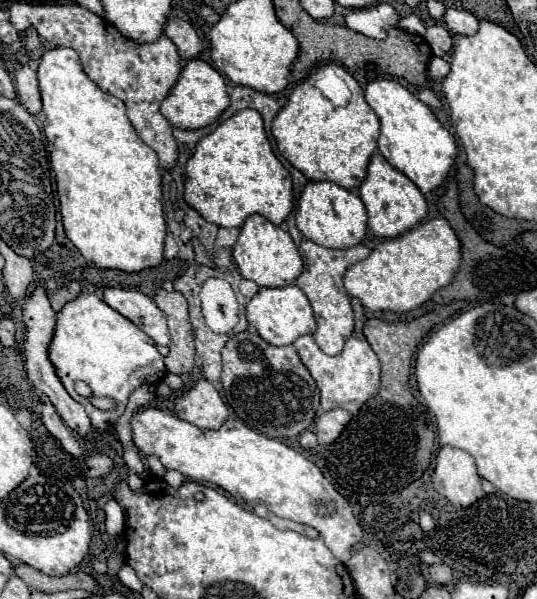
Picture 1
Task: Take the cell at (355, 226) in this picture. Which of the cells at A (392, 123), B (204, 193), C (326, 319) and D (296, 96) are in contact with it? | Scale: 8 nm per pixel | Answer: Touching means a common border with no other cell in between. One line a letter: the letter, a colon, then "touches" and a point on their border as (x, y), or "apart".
A: apart
B: touches (294, 204)
C: touches (329, 247)
D: touches (335, 184)

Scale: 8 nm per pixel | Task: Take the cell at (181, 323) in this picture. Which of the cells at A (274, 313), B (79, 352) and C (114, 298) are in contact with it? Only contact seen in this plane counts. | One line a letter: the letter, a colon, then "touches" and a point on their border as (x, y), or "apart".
A: apart
B: touches (164, 359)
C: touches (166, 319)

